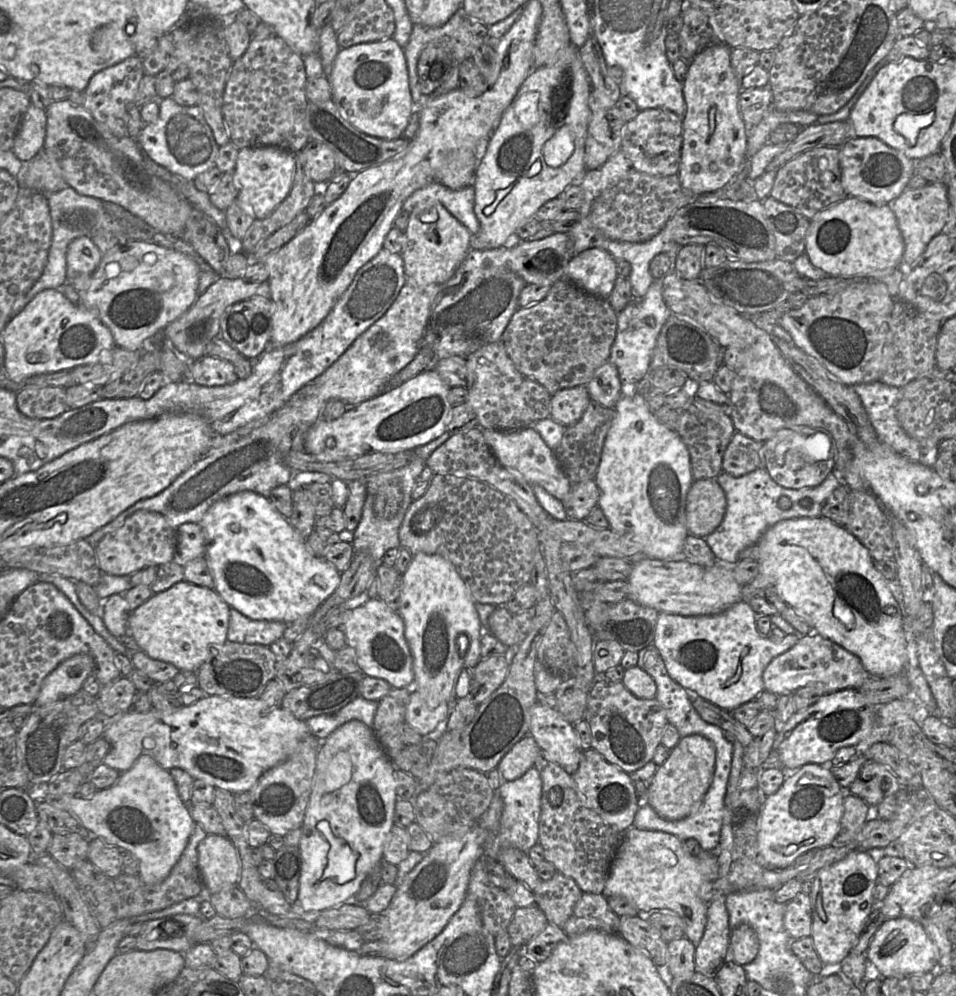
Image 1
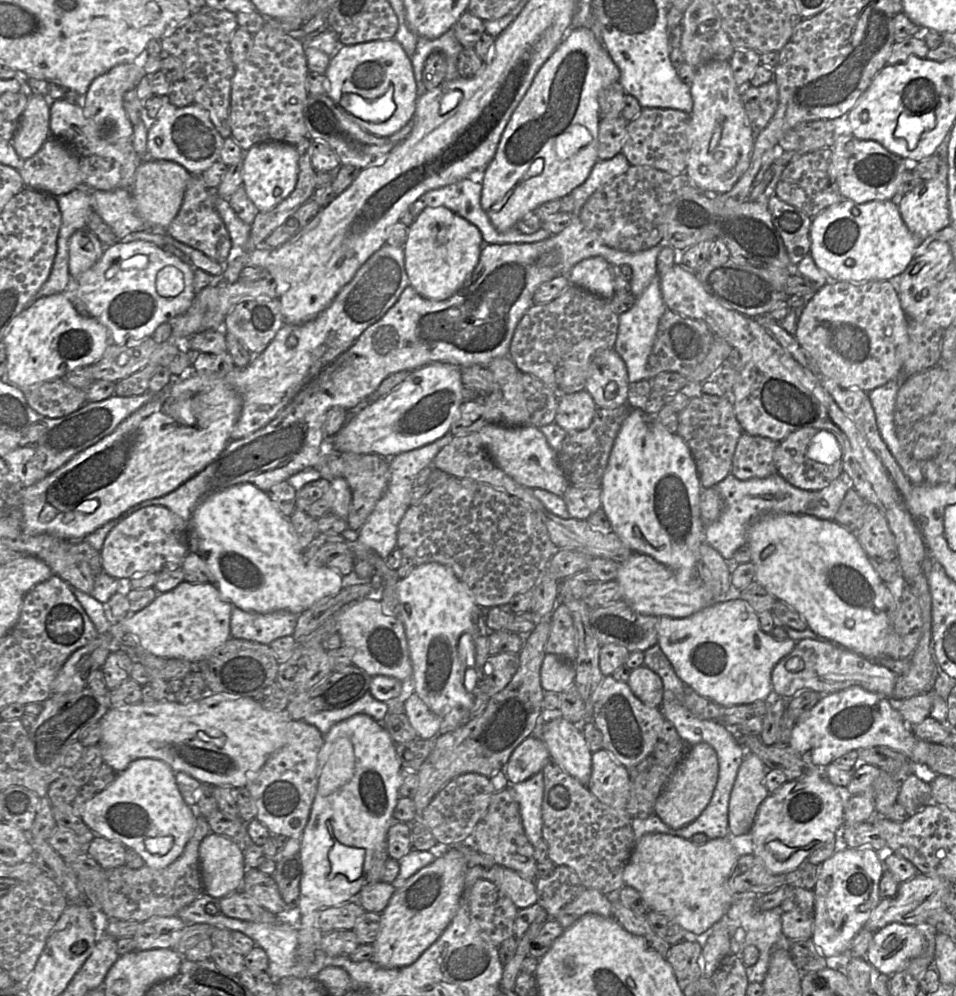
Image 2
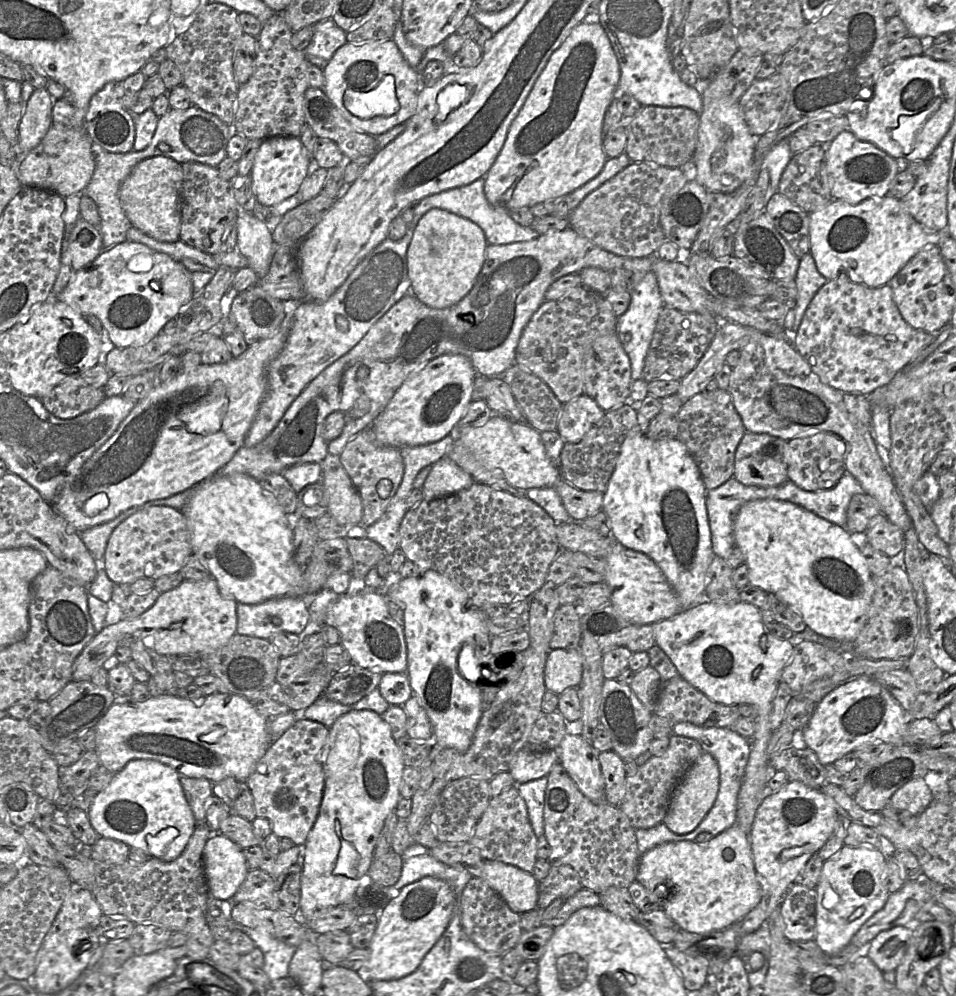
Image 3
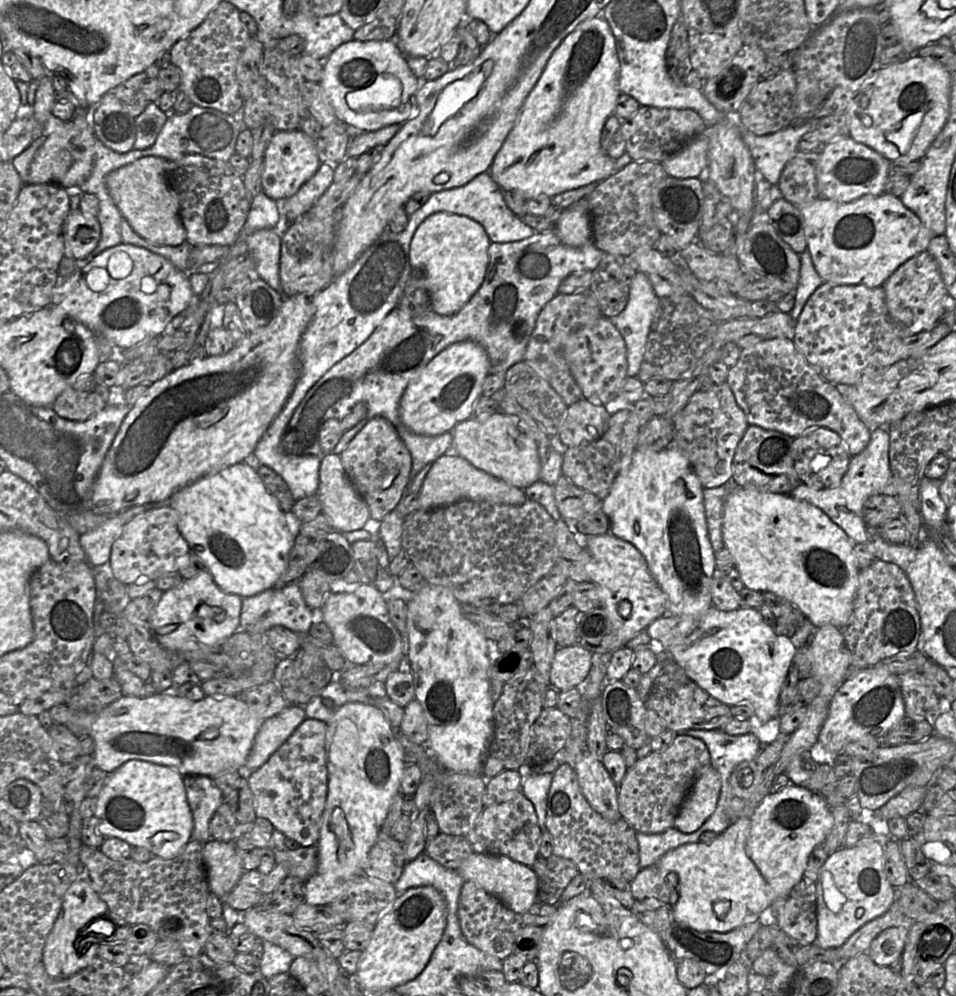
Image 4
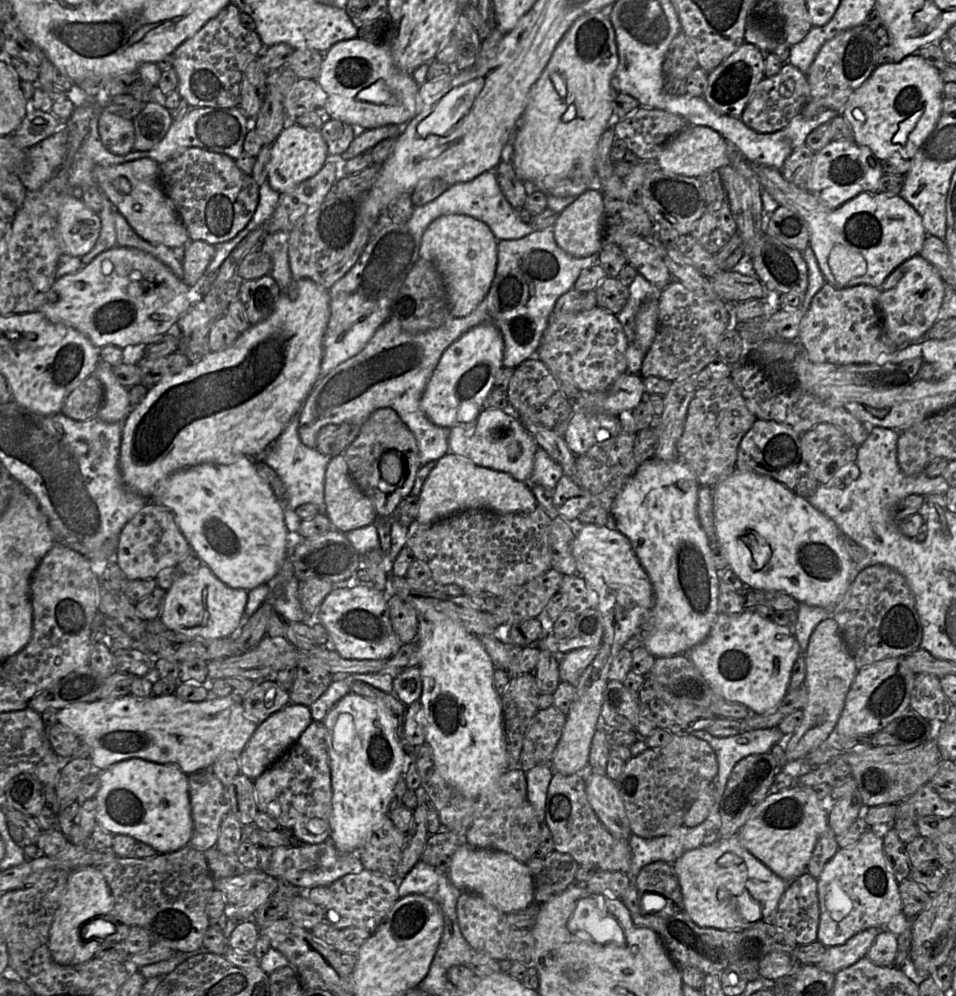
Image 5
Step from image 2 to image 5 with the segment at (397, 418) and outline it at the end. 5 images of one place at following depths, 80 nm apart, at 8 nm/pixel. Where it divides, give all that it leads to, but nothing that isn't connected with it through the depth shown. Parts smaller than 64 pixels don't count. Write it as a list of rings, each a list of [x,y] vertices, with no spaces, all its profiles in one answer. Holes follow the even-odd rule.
[[[480,324],[454,341],[442,354],[421,398],[421,408],[432,423],[444,428],[472,422],[503,368],[504,343],[492,324]]]

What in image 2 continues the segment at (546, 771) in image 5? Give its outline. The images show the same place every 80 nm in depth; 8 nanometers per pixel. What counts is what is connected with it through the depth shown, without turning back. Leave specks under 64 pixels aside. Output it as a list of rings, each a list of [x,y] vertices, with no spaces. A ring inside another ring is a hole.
[[[539,772],[525,781],[510,784],[509,788],[519,804],[526,837],[531,844],[535,845],[542,838],[543,774]]]

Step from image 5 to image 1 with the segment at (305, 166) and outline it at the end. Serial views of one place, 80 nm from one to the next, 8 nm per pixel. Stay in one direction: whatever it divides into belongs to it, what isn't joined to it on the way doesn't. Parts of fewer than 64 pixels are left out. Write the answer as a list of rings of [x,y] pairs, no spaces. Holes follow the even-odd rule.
[[[274,146],[240,149],[233,170],[234,184],[237,189],[236,200],[252,214],[254,219],[266,218],[289,194],[295,167],[295,155],[285,149]]]

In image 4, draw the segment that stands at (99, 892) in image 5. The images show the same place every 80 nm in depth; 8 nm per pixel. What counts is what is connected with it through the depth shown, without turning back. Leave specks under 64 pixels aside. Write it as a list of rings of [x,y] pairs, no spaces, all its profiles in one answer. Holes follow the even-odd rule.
[[[85,877],[78,878],[64,895],[61,911],[49,933],[42,955],[42,963],[49,976],[55,979],[68,978],[89,966],[98,954],[100,936],[86,934],[81,937],[87,925],[108,913],[107,904],[94,891]]]

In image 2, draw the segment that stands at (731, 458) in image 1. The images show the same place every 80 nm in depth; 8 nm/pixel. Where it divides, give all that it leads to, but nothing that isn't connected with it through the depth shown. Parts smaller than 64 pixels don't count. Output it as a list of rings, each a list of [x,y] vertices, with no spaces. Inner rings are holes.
[[[743,433],[733,455],[731,474],[739,480],[775,474],[773,456],[778,443],[766,437]]]

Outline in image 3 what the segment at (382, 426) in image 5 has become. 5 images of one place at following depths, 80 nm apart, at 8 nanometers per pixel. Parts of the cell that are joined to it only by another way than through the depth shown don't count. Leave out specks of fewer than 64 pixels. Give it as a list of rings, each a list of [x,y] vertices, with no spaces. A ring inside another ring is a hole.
[[[368,428],[349,440],[339,459],[362,500],[363,517],[360,524],[367,527],[386,511],[402,481],[404,463],[400,449],[378,443]]]

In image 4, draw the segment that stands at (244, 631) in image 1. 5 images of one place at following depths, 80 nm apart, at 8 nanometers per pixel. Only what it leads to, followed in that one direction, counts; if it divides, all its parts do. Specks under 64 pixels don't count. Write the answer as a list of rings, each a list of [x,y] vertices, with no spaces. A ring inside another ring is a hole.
[[[298,581],[282,589],[270,588],[242,599],[239,630],[264,635],[271,627],[282,625],[296,633],[308,633],[312,624],[312,609],[306,604]]]

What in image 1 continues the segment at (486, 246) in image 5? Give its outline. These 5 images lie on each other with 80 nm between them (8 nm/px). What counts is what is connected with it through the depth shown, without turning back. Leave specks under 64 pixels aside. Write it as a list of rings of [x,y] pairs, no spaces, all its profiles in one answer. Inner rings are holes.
[[[425,201],[409,213],[406,244],[402,251],[407,281],[417,286],[442,284],[449,280],[470,250],[472,234],[441,203]]]

